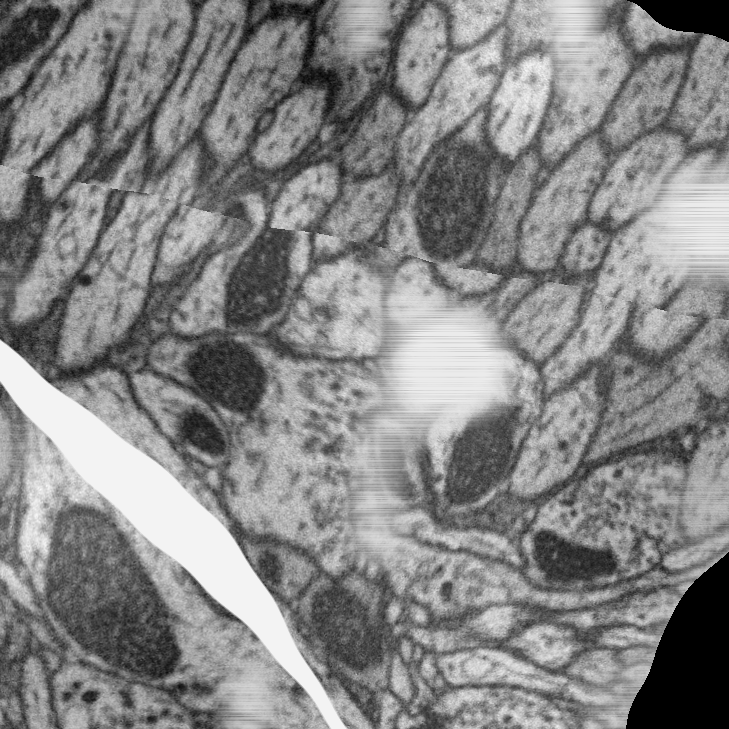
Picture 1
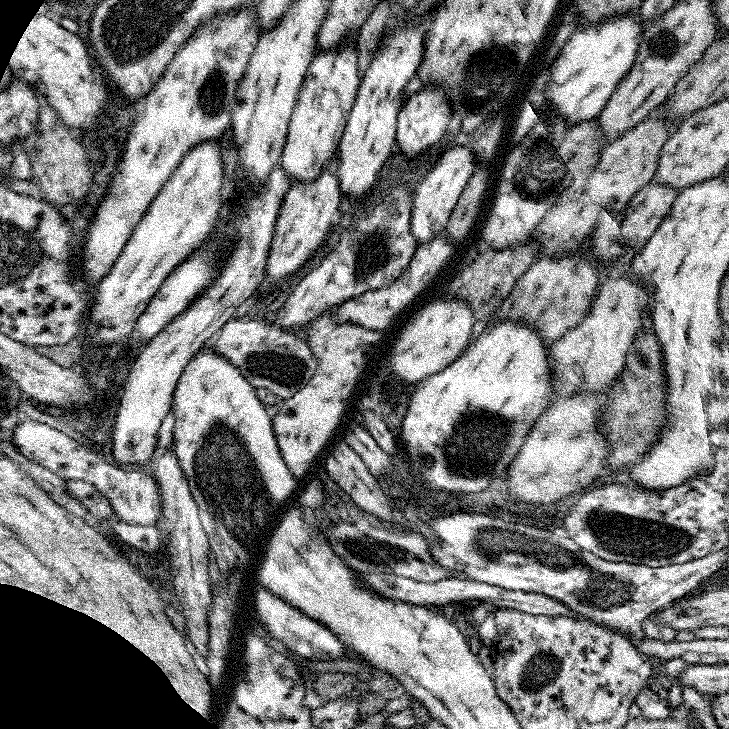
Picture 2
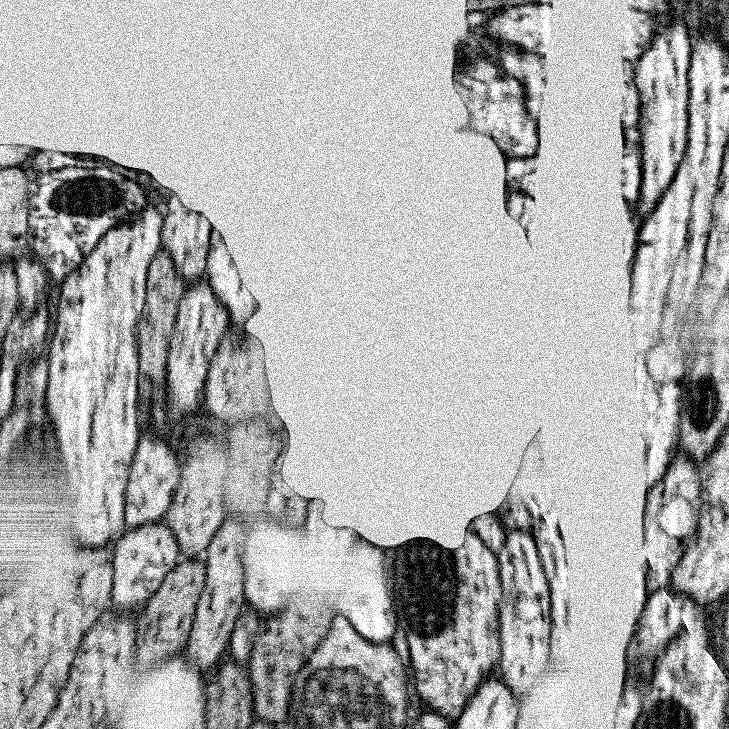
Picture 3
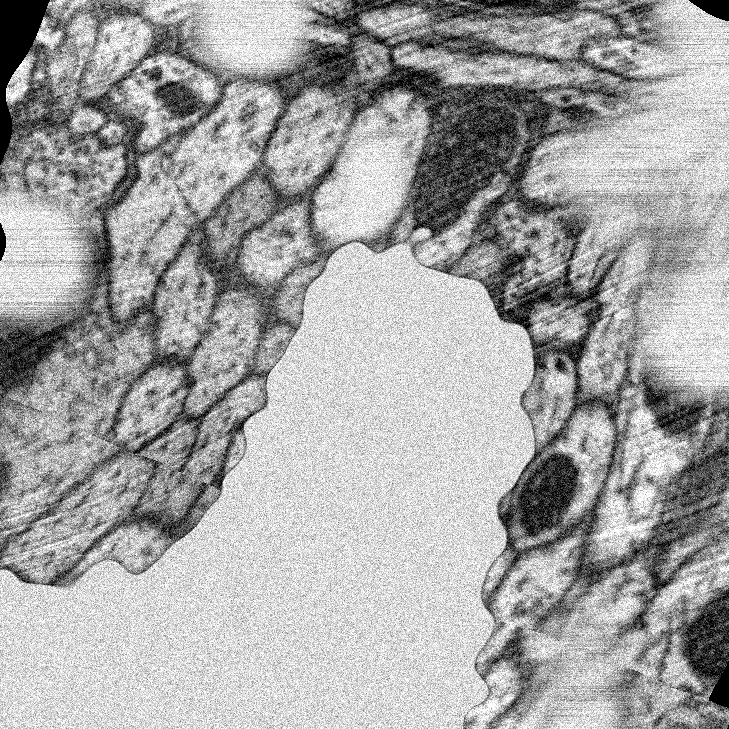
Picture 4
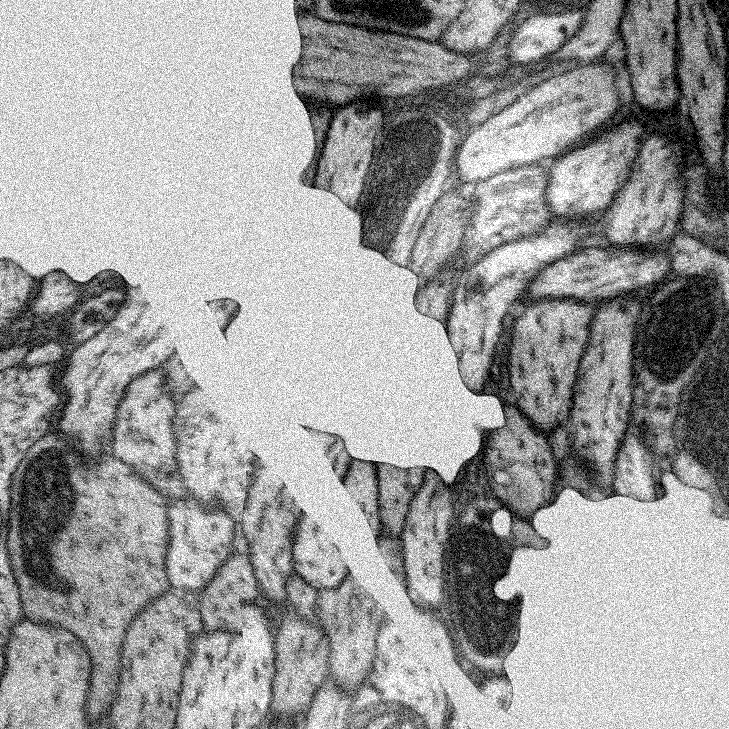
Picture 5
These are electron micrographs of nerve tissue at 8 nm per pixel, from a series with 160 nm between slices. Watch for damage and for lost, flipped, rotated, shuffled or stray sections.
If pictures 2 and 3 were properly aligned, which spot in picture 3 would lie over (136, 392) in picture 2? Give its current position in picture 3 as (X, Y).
(687, 125)

